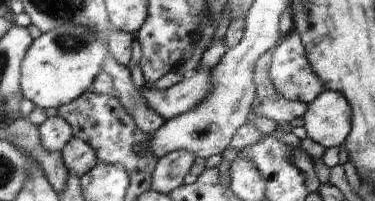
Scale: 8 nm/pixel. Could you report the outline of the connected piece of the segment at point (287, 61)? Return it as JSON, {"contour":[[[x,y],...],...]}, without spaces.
{"contour":[[[295,30],[272,51],[269,79],[281,98],[310,104],[324,93],[326,87],[308,62],[302,39]]]}

